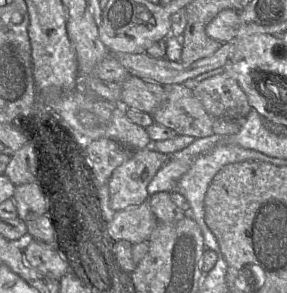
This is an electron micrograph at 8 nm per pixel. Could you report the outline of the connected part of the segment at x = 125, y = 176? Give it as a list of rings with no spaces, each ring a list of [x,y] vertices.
[[[150,146],[134,151],[131,158],[118,166],[108,180],[110,208],[118,212],[147,201],[148,184],[169,158]]]

